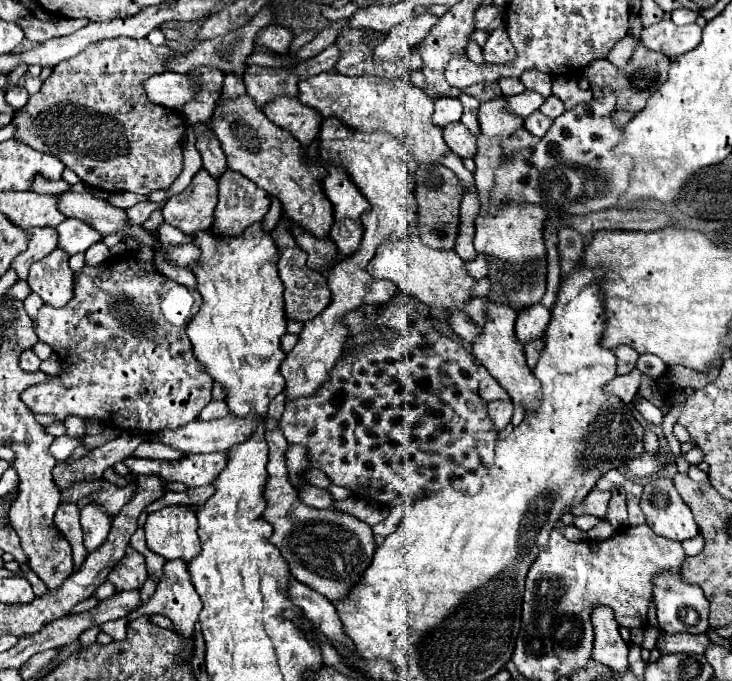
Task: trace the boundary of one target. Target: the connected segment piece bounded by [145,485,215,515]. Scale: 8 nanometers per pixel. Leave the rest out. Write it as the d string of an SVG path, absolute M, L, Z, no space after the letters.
M212 485L190 488L184 492L169 491L163 498L148 505L145 512L149 515L150 512L160 510L160 508L172 504L200 505L210 498L214 492L215 489Z

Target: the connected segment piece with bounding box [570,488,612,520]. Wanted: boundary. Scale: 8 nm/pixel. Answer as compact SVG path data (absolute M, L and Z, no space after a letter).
M594 488L576 508L572 508L570 512L574 516L580 516L580 514L592 514L600 520L606 518L606 512L608 512L608 504L610 504L610 498L612 494L610 492L600 492L598 488Z

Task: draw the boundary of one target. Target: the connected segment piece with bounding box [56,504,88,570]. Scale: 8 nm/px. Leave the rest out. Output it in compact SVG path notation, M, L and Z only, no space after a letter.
M60 504L56 510L56 524L58 528L64 532L66 540L72 546L72 554L74 554L74 570L78 566L82 566L82 562L88 556L88 550L82 544L82 526L80 526L80 510L74 504Z

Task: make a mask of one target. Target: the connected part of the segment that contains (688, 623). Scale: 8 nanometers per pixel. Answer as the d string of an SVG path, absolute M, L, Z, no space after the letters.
M660 574L654 578L654 602L658 614L658 626L666 634L704 634L708 624L708 600L698 586L692 586L680 578L680 574Z

